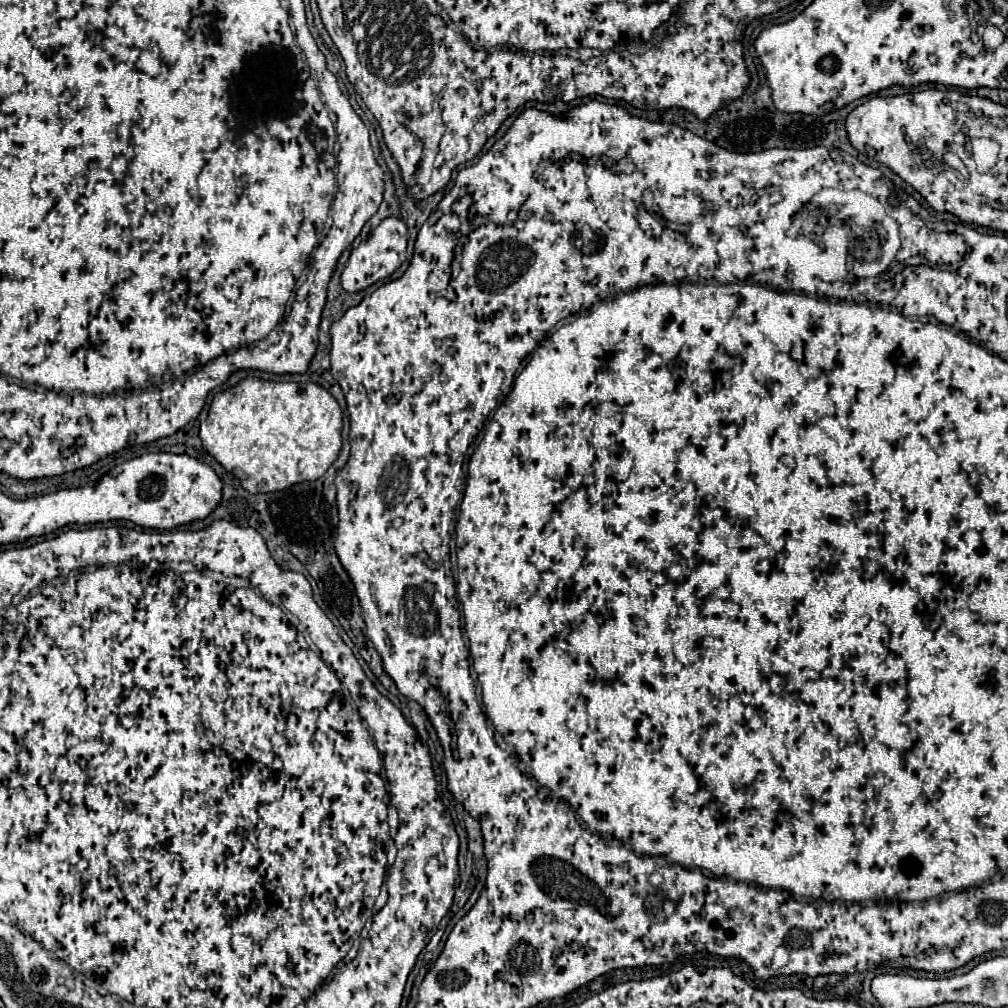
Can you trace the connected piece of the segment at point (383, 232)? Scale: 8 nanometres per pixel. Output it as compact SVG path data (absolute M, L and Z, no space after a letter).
M398 218L382 220L370 232L368 240L360 242L352 250L352 254L346 262L346 268L342 270L342 276L340 276L344 292L360 292L360 290L372 286L374 282L384 280L390 274L394 274L402 266L402 262L406 260L406 242L408 242L408 230L406 230L406 224L402 220L398 220Z

